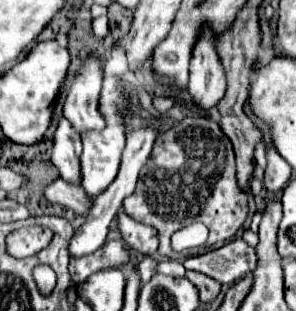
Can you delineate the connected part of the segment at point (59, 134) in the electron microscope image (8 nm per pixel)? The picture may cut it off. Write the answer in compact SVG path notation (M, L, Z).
M60 116L58 126L54 132L54 148L52 148L52 164L58 168L60 176L66 182L78 184L80 182L80 152L82 142L72 124Z

